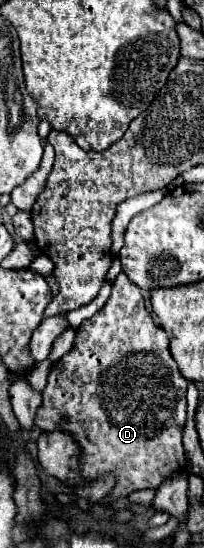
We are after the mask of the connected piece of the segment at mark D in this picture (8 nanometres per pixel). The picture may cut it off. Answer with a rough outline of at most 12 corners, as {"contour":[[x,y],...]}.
{"contour":[[117,275],[51,367],[63,429],[111,499],[187,463],[187,379]]}

